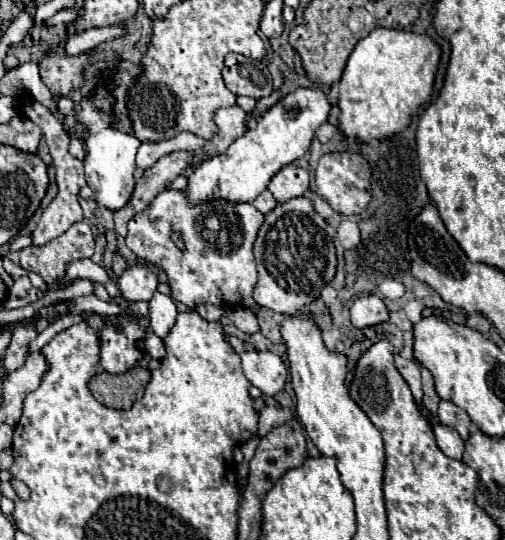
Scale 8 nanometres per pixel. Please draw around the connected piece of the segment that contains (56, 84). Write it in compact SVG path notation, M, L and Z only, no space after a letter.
M65 42L57 44L55 48L47 50L39 60L39 72L43 84L51 90L53 96L67 96L75 88L83 84L83 72L87 66L87 54L69 56L65 52Z

